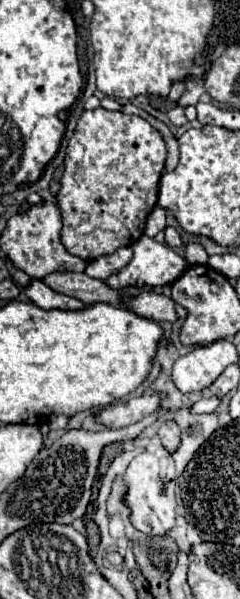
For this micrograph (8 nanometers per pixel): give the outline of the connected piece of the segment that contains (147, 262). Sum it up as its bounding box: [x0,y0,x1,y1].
[107,235,191,289]

